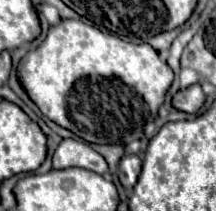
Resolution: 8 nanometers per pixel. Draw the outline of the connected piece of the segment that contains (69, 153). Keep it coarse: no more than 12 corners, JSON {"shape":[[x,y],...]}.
{"shape":[[62,139],[54,169],[82,167],[108,173],[106,159],[86,141]]}

